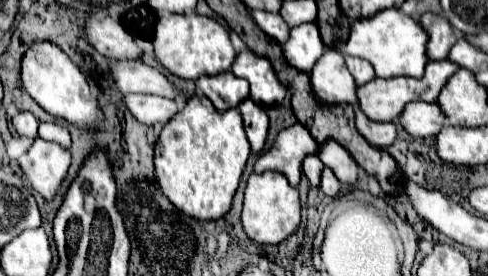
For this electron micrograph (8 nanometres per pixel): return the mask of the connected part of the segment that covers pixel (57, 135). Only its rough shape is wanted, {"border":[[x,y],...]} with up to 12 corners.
{"border":[[41,123],[39,137],[63,147],[71,145],[69,129],[55,123]]}

